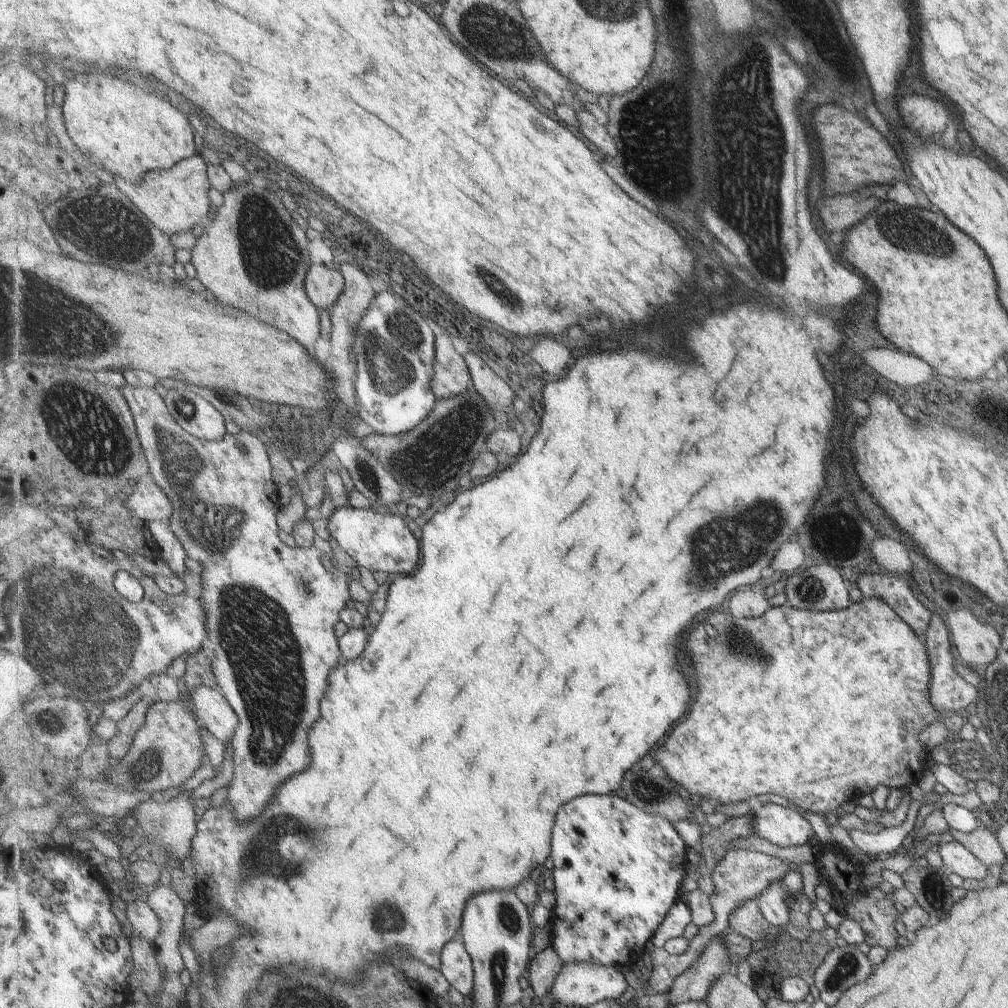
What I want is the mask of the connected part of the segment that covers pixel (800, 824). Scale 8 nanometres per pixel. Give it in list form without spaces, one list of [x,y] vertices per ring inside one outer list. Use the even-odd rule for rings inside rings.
[[[766,803],[760,812],[753,813],[751,824],[756,836],[776,846],[802,846],[812,834],[812,827],[800,810],[777,803]]]

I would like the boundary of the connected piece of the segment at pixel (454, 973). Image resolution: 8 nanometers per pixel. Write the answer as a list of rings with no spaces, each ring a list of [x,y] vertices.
[[[461,938],[446,944],[442,954],[444,976],[468,998],[476,988],[476,968],[465,941]]]

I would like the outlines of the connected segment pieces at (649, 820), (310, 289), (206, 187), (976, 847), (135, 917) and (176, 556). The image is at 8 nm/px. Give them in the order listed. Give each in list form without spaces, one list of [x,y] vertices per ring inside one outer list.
[[[582,796],[574,802],[568,804],[568,814],[566,808],[562,808],[562,816],[558,816],[558,828],[554,830],[554,852],[552,859],[555,862],[555,882],[557,897],[557,905],[551,911],[552,920],[555,923],[553,931],[553,946],[561,954],[565,964],[580,964],[580,962],[598,962],[598,964],[606,964],[606,966],[634,966],[634,962],[641,956],[646,954],[648,946],[655,938],[657,930],[664,924],[670,911],[678,904],[679,888],[682,885],[682,880],[688,872],[689,860],[687,858],[688,847],[676,832],[671,820],[650,814],[642,810],[637,804],[632,801],[616,796]]]
[[[313,264],[310,267],[306,288],[310,298],[320,310],[334,306],[345,293],[347,280],[344,273],[325,264]]]
[[[200,154],[180,161],[174,168],[149,172],[142,183],[133,183],[118,178],[118,186],[142,209],[142,212],[168,234],[188,232],[198,224],[207,224],[212,216],[212,181],[208,176],[208,162]]]
[[[983,825],[974,829],[972,832],[963,833],[950,829],[954,841],[958,841],[962,846],[965,846],[978,860],[989,866],[1000,865],[1007,863],[1002,847],[995,838],[996,833],[990,832]]]
[[[140,892],[138,895],[138,899],[128,904],[127,915],[137,933],[154,942],[160,936],[160,918],[145,896]]]
[[[154,520],[150,526],[161,548],[158,556],[168,563],[174,574],[184,576],[188,572],[186,560],[189,553],[186,551],[184,542],[174,532],[175,528],[172,528],[170,522],[162,520]]]

